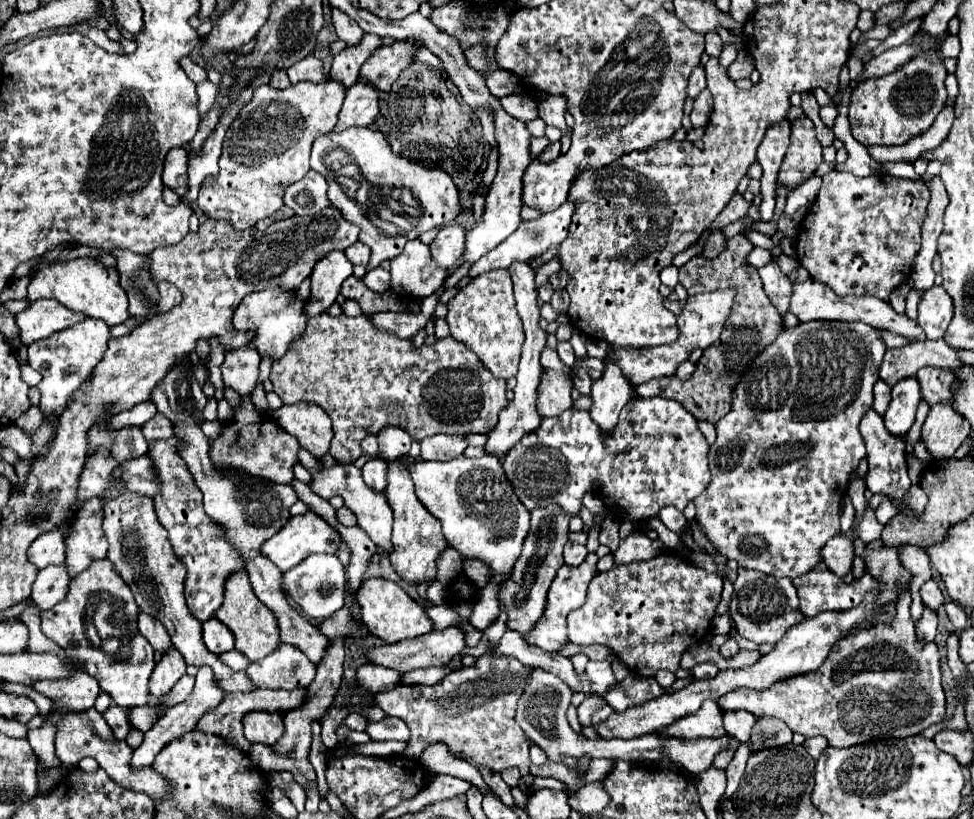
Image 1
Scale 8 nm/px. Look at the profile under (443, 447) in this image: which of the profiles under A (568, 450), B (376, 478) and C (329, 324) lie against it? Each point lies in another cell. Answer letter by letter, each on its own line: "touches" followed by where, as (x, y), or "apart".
A: apart
B: apart
C: touches (442, 433)

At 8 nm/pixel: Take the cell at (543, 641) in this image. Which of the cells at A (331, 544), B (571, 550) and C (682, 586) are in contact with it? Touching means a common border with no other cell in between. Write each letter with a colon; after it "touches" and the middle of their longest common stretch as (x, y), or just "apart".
A: apart
B: touches (578, 564)
C: touches (579, 607)

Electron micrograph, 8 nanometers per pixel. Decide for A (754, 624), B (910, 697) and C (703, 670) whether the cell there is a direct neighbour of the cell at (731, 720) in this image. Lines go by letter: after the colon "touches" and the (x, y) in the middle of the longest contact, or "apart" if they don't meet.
A: apart
B: touches (741, 709)
C: apart

